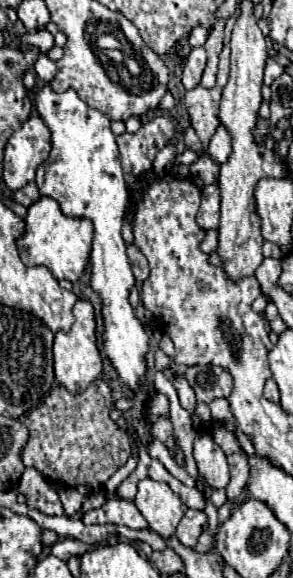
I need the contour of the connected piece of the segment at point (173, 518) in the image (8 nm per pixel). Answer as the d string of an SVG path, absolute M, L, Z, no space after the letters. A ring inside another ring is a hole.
M142 479L138 483L134 505L148 521L148 527L156 531L162 539L170 539L174 535L186 509L180 497L172 493L172 489L166 483L154 479Z

